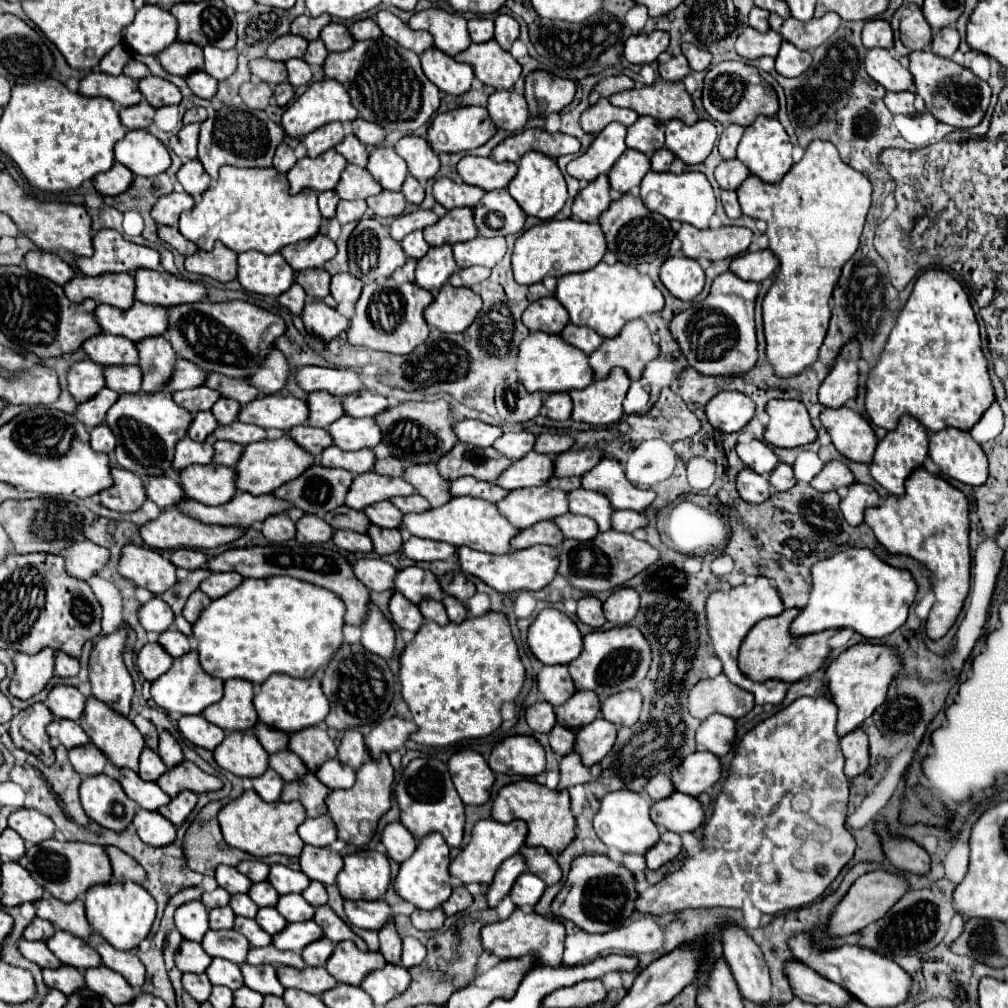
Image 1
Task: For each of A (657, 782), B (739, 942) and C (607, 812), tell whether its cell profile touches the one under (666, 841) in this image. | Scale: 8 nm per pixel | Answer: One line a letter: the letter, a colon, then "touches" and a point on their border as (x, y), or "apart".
A: apart
B: apart
C: touches (655, 844)

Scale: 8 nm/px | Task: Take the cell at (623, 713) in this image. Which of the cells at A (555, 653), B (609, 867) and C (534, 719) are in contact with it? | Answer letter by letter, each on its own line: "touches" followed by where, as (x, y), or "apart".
A: apart
B: apart
C: apart

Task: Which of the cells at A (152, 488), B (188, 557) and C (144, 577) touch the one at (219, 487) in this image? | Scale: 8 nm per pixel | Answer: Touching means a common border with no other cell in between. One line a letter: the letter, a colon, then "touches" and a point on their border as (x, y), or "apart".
A: touches (180, 487)
B: apart
C: apart

